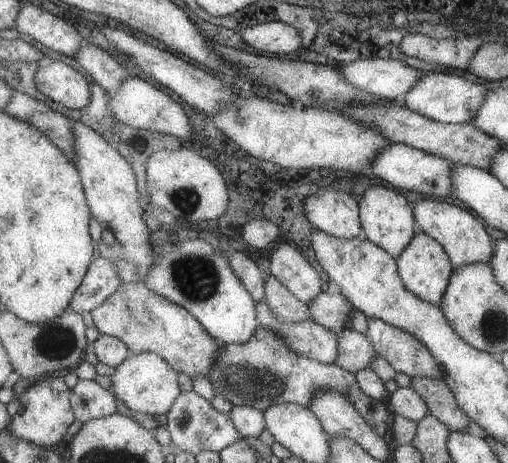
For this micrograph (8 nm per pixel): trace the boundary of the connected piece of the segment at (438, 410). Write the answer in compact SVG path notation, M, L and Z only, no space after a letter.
M414 377L410 378L408 387L417 392L417 395L425 401L428 413L447 426L448 430L467 431L466 426L473 424L470 418L458 408L452 392L444 384L444 380Z

